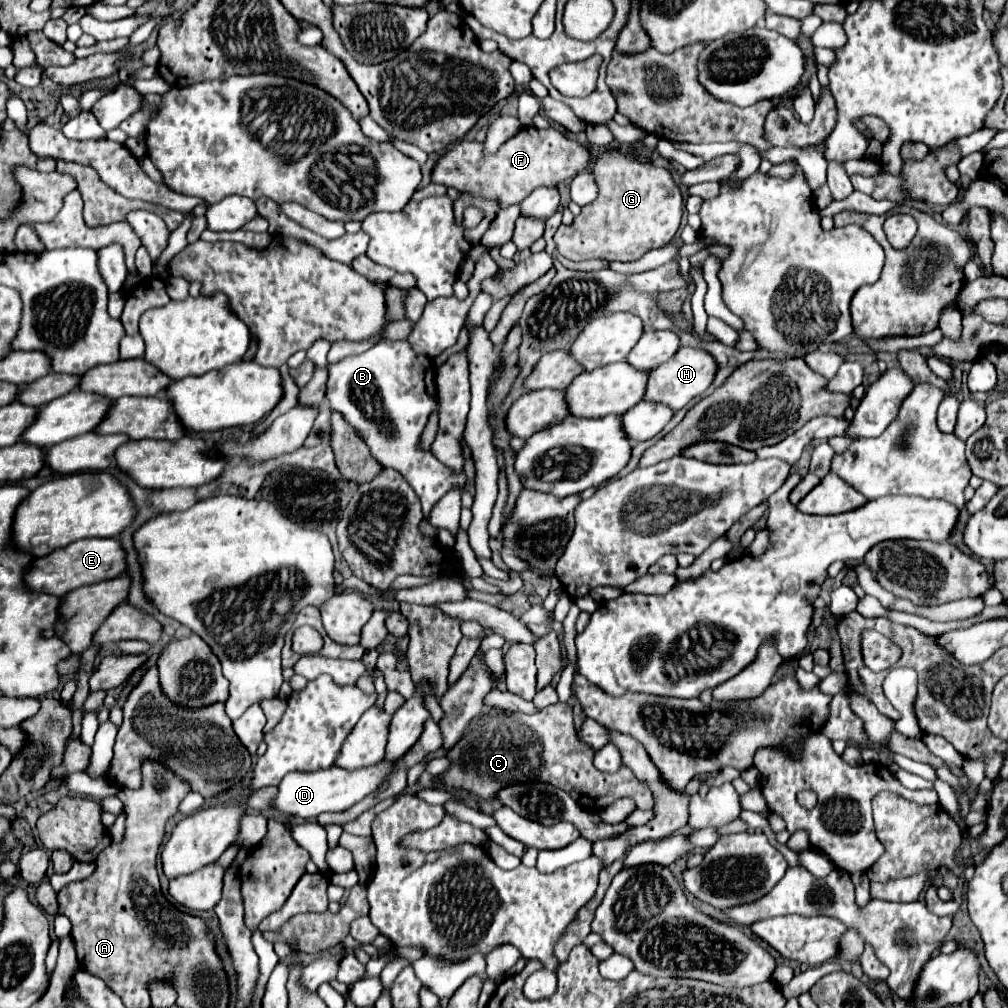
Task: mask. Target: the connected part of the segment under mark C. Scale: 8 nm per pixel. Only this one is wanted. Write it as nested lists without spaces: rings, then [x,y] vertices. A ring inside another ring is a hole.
[[[554,704],[532,716],[490,710],[488,714],[476,716],[462,740],[450,750],[448,758],[452,766],[440,776],[440,782],[446,788],[468,790],[484,800],[492,800],[498,788],[504,788],[506,784],[544,780],[558,788],[566,788],[566,792],[570,792],[574,800],[580,800],[580,806],[586,810],[604,810],[618,798],[632,798],[639,810],[652,809],[650,790],[644,784],[638,784],[636,776],[626,766],[616,774],[600,772],[592,764],[590,746],[578,744],[574,732],[572,710],[564,704]]]

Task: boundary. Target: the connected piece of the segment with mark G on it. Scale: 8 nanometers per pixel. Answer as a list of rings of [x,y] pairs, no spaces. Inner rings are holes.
[[[606,148],[592,160],[598,198],[584,206],[572,226],[560,226],[554,242],[568,260],[620,260],[634,262],[654,248],[670,244],[682,222],[682,192],[672,172],[640,160],[628,148]]]

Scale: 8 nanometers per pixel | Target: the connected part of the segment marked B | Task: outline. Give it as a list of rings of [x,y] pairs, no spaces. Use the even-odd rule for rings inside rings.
[[[382,338],[368,352],[330,364],[328,372],[330,378],[326,398],[330,400],[332,410],[344,416],[354,432],[366,442],[370,454],[382,464],[382,468],[394,468],[406,478],[422,502],[424,520],[428,520],[434,504],[444,494],[452,488],[464,488],[464,472],[452,472],[432,452],[418,448],[430,414],[440,408],[434,382],[434,364],[430,358],[416,354],[406,340],[398,342]]]

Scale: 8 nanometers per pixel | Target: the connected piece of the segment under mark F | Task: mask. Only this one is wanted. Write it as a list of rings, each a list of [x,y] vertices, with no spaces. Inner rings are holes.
[[[524,126],[518,134],[508,138],[496,154],[482,154],[482,142],[458,140],[452,142],[438,158],[432,168],[432,182],[454,186],[460,192],[474,192],[476,196],[498,198],[500,206],[510,206],[522,202],[538,186],[554,186],[562,180],[574,178],[578,172],[590,166],[590,152],[580,146],[574,138],[554,130],[554,128],[534,128]],[[452,148],[466,148],[452,158]]]

